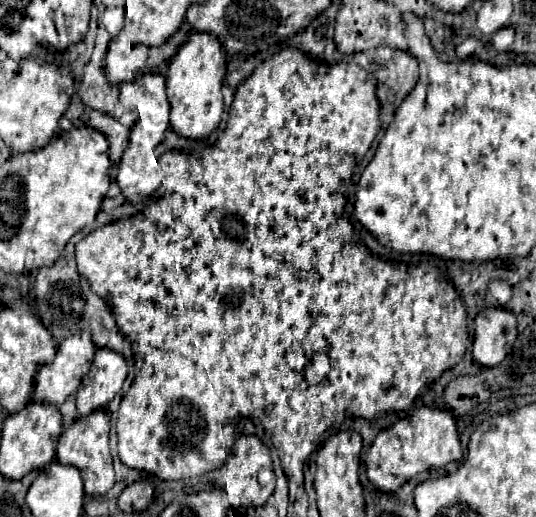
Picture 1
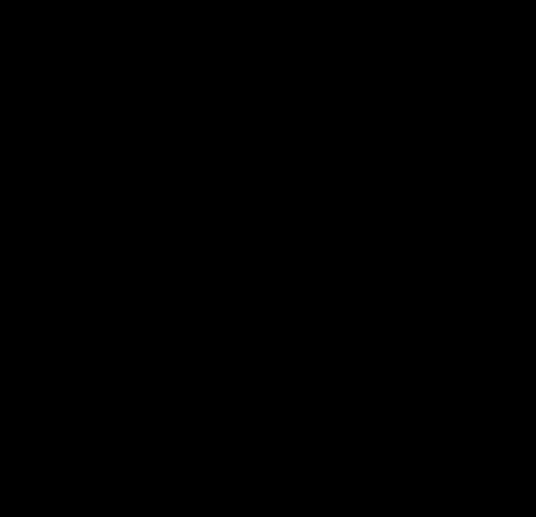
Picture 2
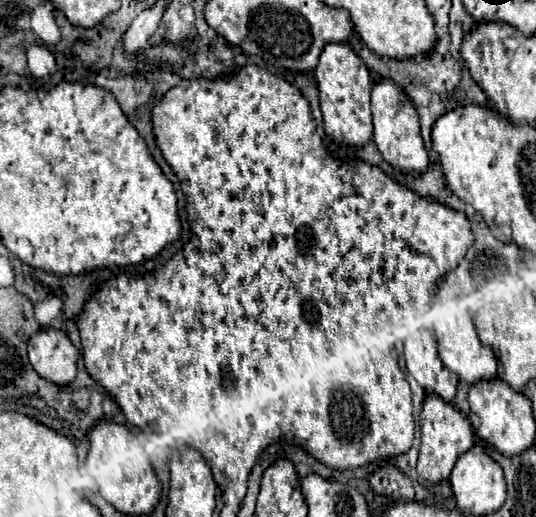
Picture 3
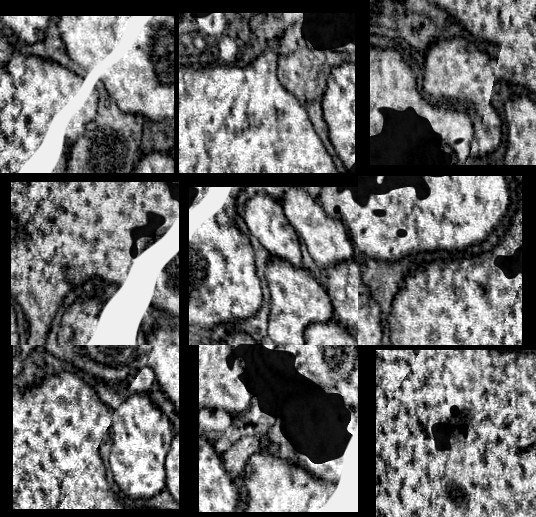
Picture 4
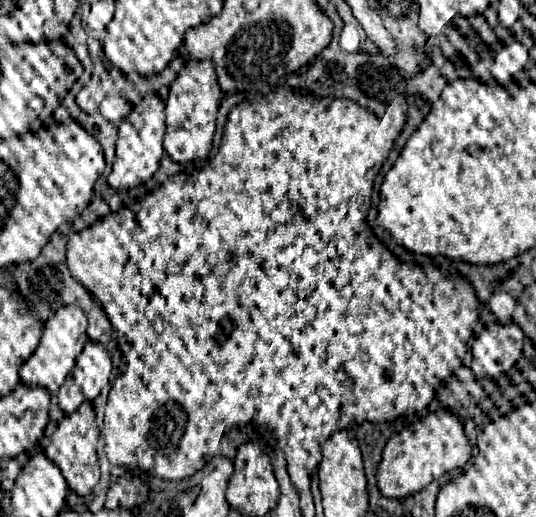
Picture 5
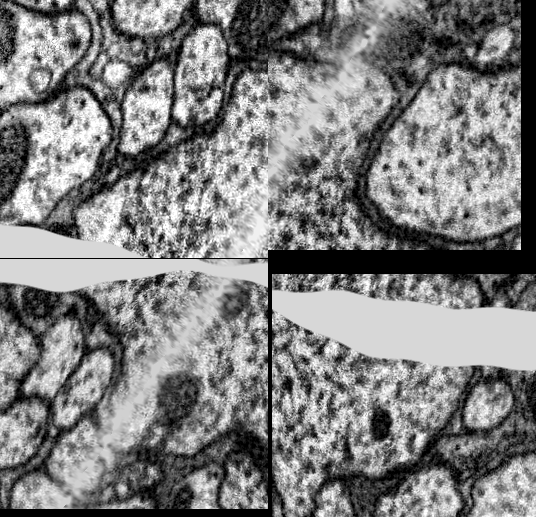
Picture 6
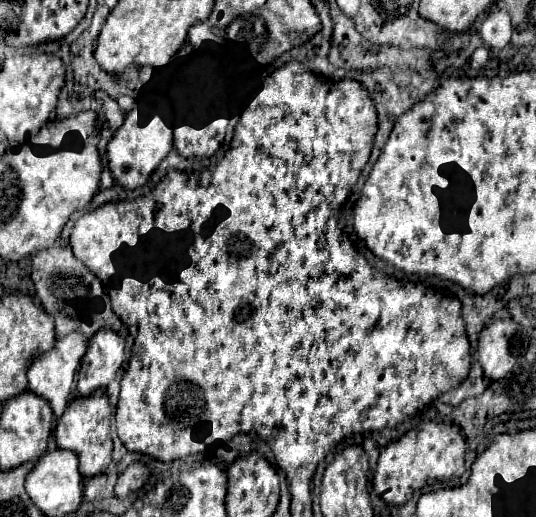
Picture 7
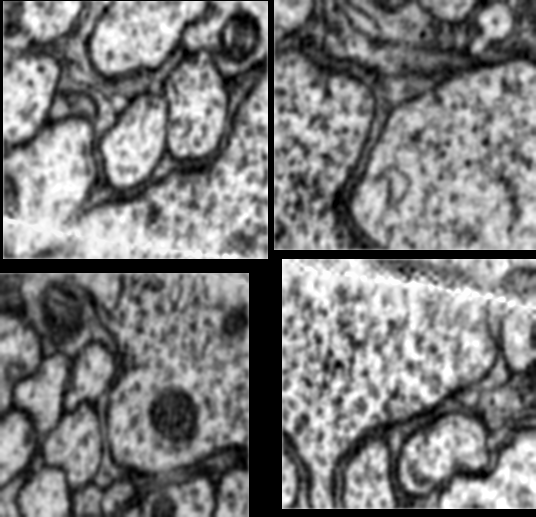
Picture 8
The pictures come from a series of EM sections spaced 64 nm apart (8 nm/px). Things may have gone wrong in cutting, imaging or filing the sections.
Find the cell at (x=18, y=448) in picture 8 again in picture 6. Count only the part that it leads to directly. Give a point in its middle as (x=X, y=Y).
(x=12, y=437)

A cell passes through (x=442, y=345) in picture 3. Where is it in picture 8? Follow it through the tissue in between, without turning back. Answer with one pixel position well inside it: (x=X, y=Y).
(x=41, y=396)

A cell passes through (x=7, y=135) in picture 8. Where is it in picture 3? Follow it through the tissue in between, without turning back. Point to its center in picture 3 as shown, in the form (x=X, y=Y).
(x=524, y=76)

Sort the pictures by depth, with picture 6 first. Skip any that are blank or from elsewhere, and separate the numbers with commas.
6, 5, 3, 1, 4, 7, 8

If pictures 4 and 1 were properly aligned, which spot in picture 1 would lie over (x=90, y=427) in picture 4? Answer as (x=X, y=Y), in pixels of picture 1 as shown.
(x=261, y=102)

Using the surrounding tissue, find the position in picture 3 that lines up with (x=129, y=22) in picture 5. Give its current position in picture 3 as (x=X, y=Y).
(x=406, y=4)

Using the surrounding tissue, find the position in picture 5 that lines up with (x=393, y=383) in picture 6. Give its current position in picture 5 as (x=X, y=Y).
(x=399, y=331)

